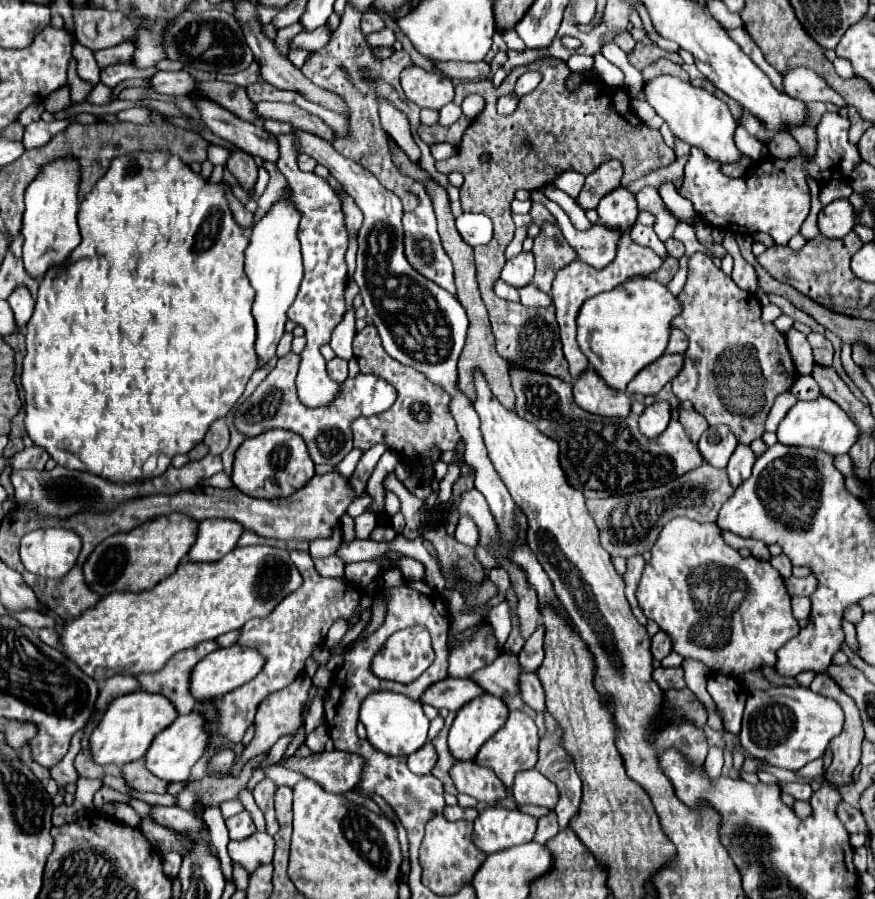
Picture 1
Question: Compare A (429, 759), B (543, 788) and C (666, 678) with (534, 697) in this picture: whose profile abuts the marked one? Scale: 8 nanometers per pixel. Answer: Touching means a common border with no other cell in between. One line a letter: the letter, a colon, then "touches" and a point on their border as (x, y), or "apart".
A: apart
B: apart
C: apart

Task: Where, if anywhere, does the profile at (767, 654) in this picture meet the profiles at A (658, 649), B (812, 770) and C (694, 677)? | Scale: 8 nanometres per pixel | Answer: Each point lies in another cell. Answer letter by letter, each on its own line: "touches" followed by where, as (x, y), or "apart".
A: touches (668, 636)
B: apart
C: touches (701, 663)

